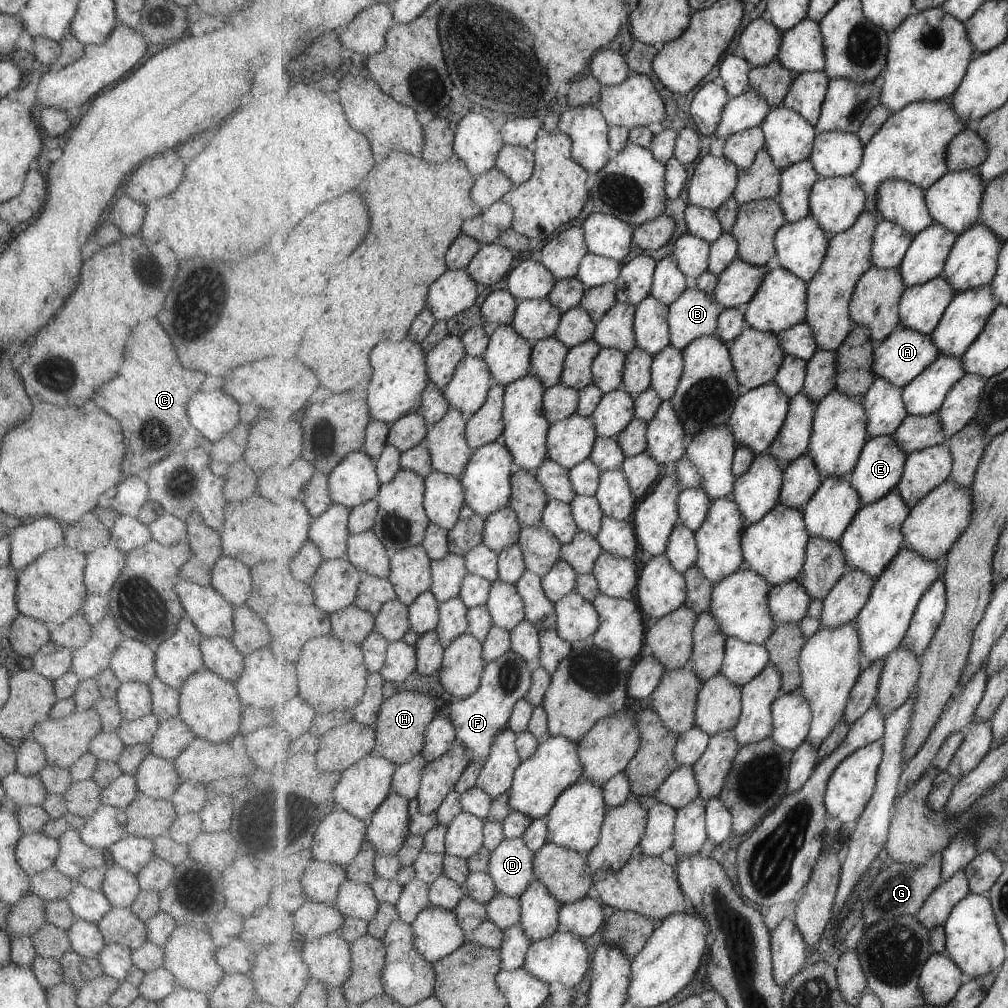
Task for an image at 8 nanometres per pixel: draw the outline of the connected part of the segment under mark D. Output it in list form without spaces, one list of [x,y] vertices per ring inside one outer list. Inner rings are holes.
[[[523,837],[506,839],[492,851],[489,873],[499,893],[520,898],[533,882],[538,881],[534,857]]]

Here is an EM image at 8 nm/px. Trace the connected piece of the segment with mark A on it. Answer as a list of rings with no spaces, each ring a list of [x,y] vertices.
[[[900,326],[873,350],[873,372],[878,378],[889,380],[889,384],[893,384],[895,388],[903,389],[913,383],[921,372],[927,370],[939,358],[939,350],[931,335],[921,334],[917,330]]]

